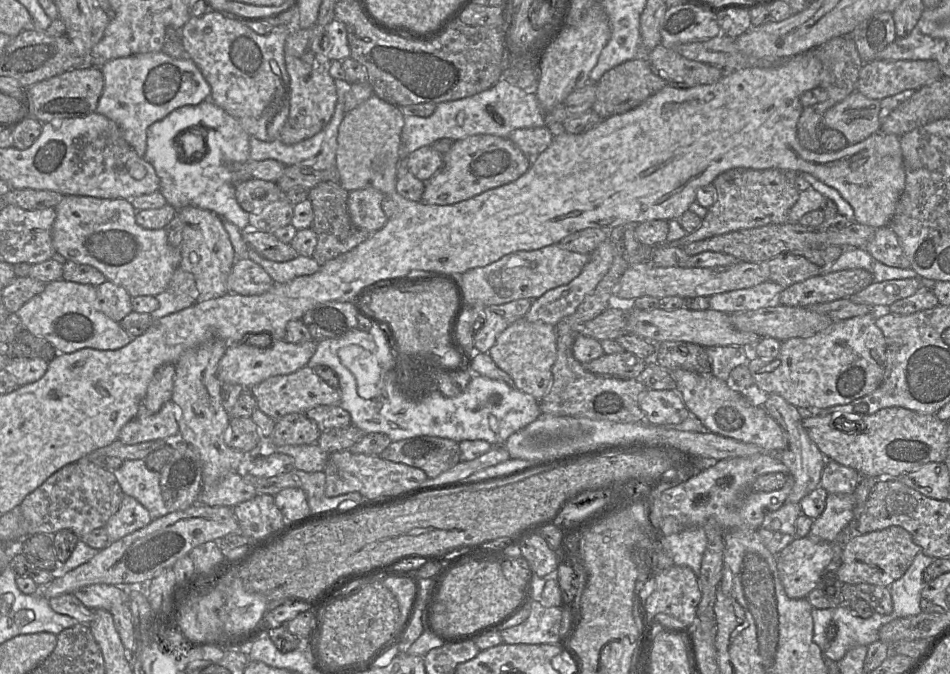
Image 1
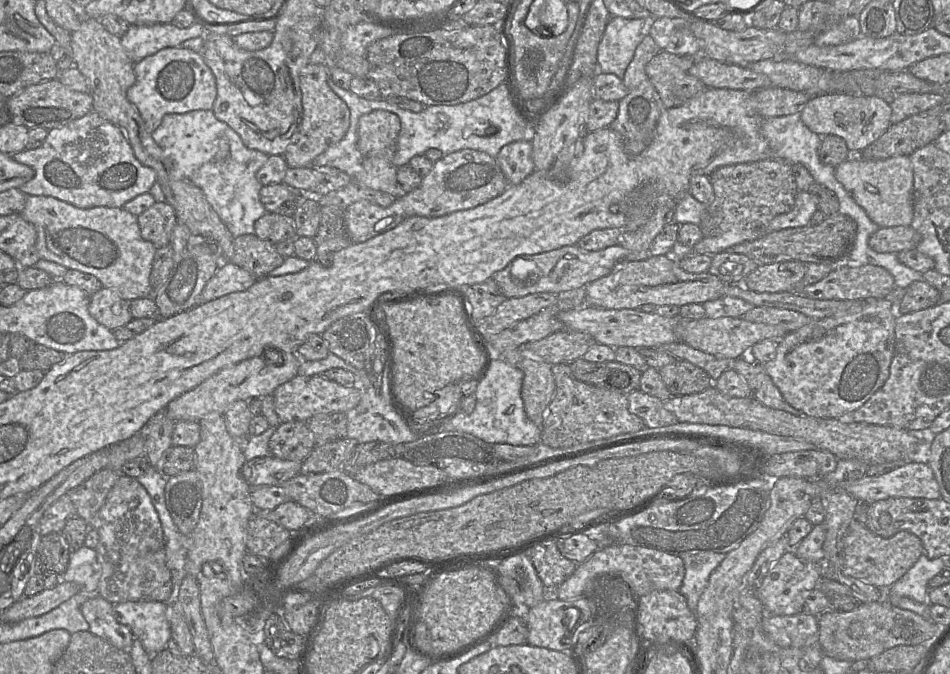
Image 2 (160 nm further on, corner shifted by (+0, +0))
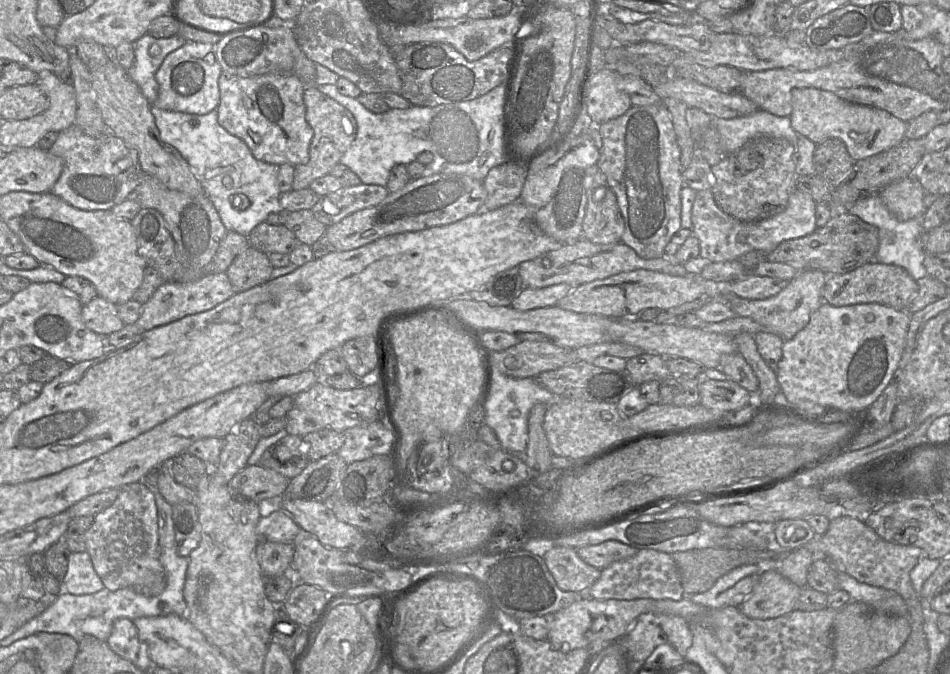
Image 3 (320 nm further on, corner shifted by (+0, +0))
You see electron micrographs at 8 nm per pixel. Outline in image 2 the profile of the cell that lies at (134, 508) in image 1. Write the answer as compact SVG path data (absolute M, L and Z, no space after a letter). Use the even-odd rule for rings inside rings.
M121 474L89 525L99 534L95 550L101 567L97 590L100 597L113 605L170 600L172 579L166 565L161 522L149 493L136 478Z

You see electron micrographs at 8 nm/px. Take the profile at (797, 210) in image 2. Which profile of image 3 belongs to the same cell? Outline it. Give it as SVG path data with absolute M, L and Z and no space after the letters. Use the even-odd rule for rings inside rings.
M711 189L701 190L696 193L692 208L692 234L699 240L700 256L710 262L738 260L753 250L761 251L765 258L781 242L809 235L817 228L816 205L808 194L795 189L782 212L766 219L744 222L723 212L716 204Z

